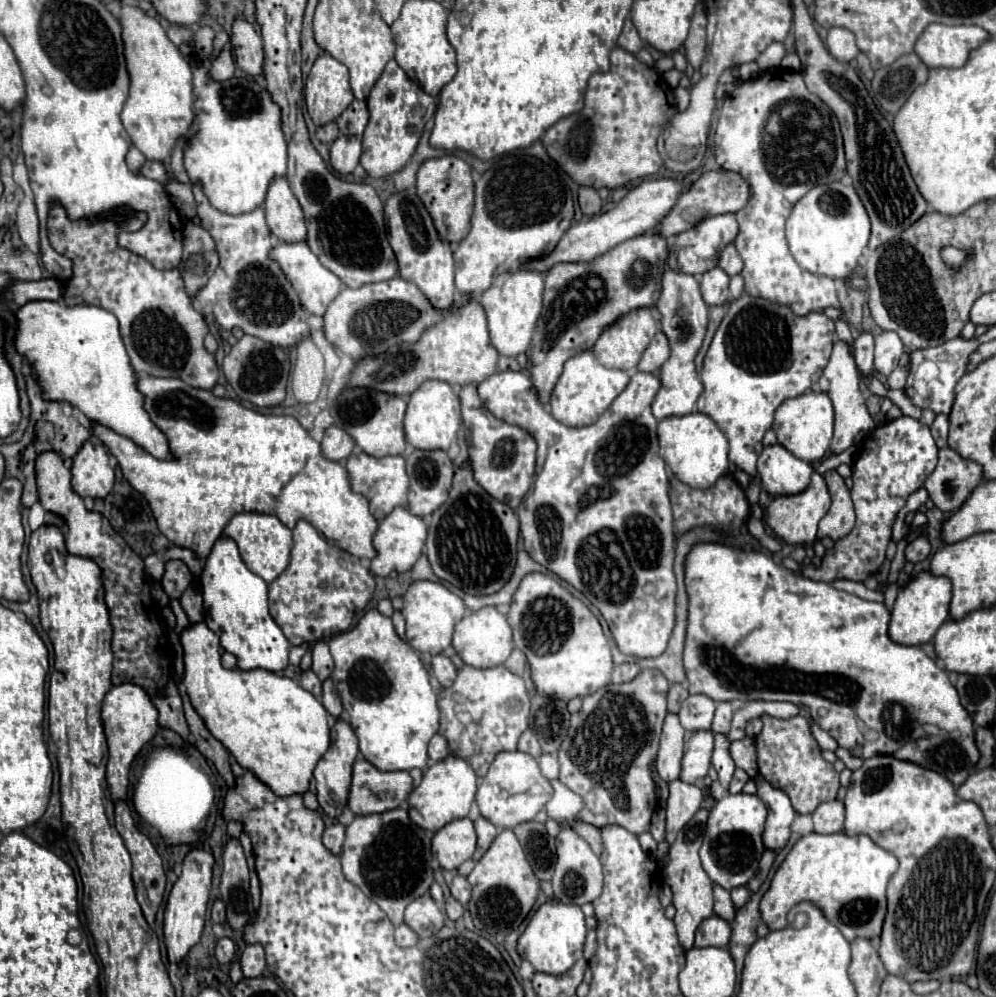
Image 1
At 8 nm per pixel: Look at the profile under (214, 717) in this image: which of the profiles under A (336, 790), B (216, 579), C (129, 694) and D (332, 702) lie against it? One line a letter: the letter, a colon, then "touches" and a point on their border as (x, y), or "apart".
A: touches (322, 755)
B: touches (261, 668)
C: apart
D: touches (323, 706)

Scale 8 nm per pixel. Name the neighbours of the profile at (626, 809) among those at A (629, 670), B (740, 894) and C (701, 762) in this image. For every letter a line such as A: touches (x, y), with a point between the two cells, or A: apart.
A: touches (621, 682)
B: apart
C: apart

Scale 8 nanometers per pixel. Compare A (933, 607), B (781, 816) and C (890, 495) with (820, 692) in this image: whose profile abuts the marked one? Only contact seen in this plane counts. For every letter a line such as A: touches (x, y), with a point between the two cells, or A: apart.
A: touches (893, 640)
B: apart
C: touches (810, 578)

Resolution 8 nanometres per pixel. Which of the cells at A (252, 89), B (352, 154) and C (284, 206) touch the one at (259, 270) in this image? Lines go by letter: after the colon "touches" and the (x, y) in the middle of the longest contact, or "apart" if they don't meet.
A: touches (222, 210)
B: apart
C: touches (267, 224)

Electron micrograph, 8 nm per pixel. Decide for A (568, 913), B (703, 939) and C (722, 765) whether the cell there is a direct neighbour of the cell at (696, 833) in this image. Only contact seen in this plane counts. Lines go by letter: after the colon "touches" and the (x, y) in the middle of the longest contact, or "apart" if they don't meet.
A: apart
B: touches (698, 927)
C: apart

